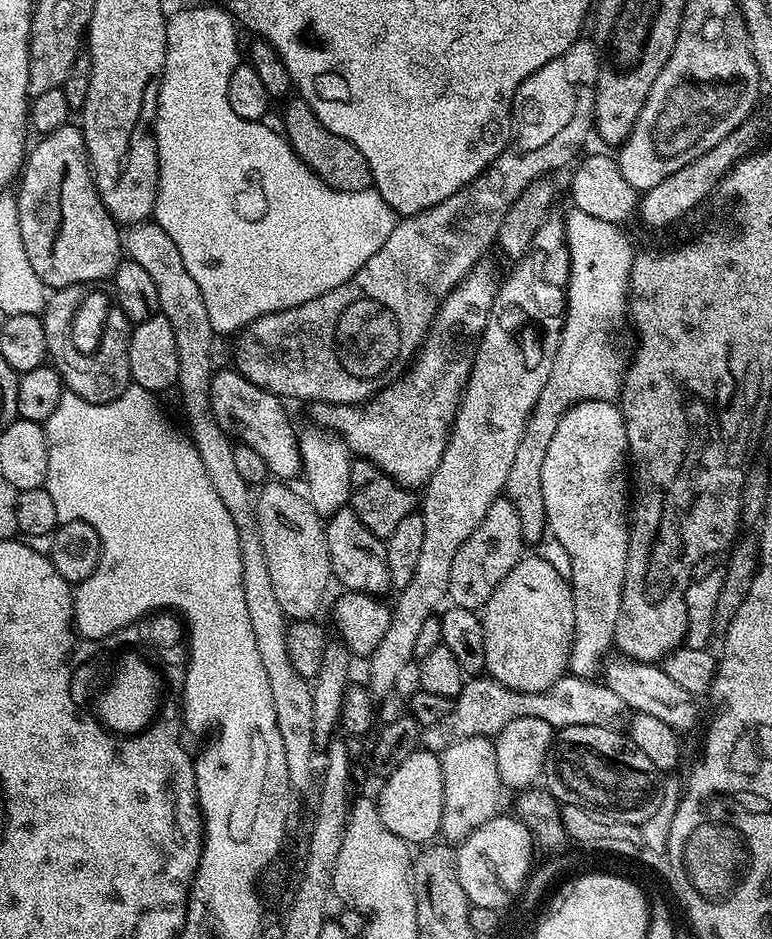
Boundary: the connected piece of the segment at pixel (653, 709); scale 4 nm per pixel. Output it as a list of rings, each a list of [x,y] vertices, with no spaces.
[[[612,654],[602,665],[602,682],[618,694],[625,709],[654,714],[654,718],[660,718],[678,734],[685,734],[696,724],[693,693],[682,690],[682,686],[678,686],[678,682],[674,682],[674,678],[670,678],[670,674],[666,674],[659,663],[646,664],[623,654]]]

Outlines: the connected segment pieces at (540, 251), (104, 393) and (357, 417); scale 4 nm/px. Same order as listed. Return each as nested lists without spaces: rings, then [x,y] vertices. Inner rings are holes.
[[[549,218],[542,225],[541,229],[534,234],[531,251],[517,263],[516,269],[511,269],[507,273],[510,278],[510,286],[506,288],[506,294],[502,296],[504,300],[514,300],[514,304],[522,306],[528,314],[530,320],[538,320],[534,324],[526,324],[526,328],[534,326],[534,330],[540,330],[540,338],[544,332],[544,324],[548,326],[563,326],[565,311],[565,285],[556,276],[552,276],[552,271],[556,268],[556,255],[567,253],[567,242],[564,240],[563,219]],[[530,264],[530,272],[528,272]],[[528,282],[532,286],[532,292],[528,294]]]
[[[75,284],[69,288],[55,289],[44,306],[42,319],[46,330],[48,355],[64,380],[65,389],[90,402],[101,404],[121,396],[128,389],[132,379],[128,361],[130,325],[120,308],[109,307],[108,317],[100,328],[100,341],[89,352],[83,352],[79,342],[76,341],[76,335],[80,332],[80,311],[83,310],[84,304],[91,302],[92,291],[94,288],[91,284]]]
[[[488,258],[481,259],[440,303],[440,309],[432,320],[432,327],[428,329],[424,343],[420,345],[404,375],[361,405],[313,403],[312,416],[316,419],[313,421],[339,436],[347,444],[349,452],[359,459],[378,465],[390,479],[397,480],[406,488],[423,489],[434,470],[438,470],[438,462],[442,462],[442,454],[448,445],[448,435],[452,433],[452,423],[455,422],[456,412],[460,408],[460,395],[463,394],[472,373],[476,347],[490,318],[497,287],[498,275],[496,276],[495,266]]]

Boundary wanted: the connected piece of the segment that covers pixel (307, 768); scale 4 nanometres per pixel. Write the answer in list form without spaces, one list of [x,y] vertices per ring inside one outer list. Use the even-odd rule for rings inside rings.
[[[155,222],[133,224],[123,233],[122,248],[127,259],[138,262],[150,274],[154,287],[158,290],[159,315],[170,322],[174,329],[174,342],[178,345],[178,393],[184,399],[184,416],[188,419],[187,435],[206,466],[211,486],[229,510],[238,530],[239,549],[242,555],[242,586],[245,591],[246,610],[249,611],[250,626],[257,643],[258,656],[270,685],[274,701],[275,717],[282,736],[282,749],[286,751],[287,776],[293,791],[306,791],[315,783],[314,750],[316,750],[314,730],[314,708],[312,685],[302,678],[290,660],[286,649],[288,619],[278,603],[278,598],[270,581],[269,567],[266,566],[265,551],[262,550],[261,530],[258,526],[254,496],[251,485],[247,484],[234,462],[234,444],[227,432],[212,413],[212,339],[210,314],[206,314],[206,302],[202,302],[202,290],[198,290],[194,278],[186,271],[182,254],[174,246],[170,234]]]

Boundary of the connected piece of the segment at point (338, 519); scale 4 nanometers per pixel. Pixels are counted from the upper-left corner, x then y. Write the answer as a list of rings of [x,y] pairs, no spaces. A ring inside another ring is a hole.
[[[345,506],[327,517],[324,524],[324,537],[332,563],[332,575],[337,581],[340,579],[341,589],[383,597],[384,591],[392,588],[390,570],[386,566],[384,540],[370,534],[370,530],[362,526],[358,514],[354,514],[352,507]]]

